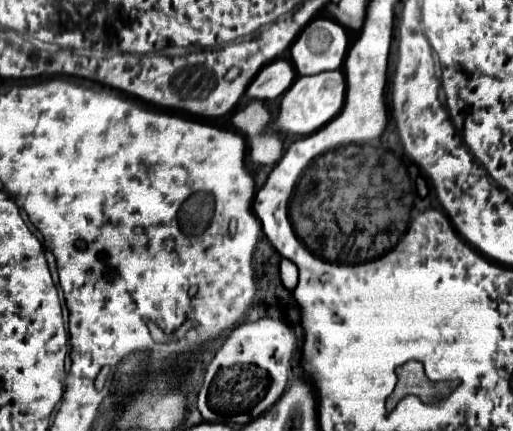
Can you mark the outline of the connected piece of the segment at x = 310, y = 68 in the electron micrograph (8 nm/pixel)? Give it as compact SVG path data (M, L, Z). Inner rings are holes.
M313 19L291 45L297 75L317 75L341 69L347 53L347 35L333 19Z

